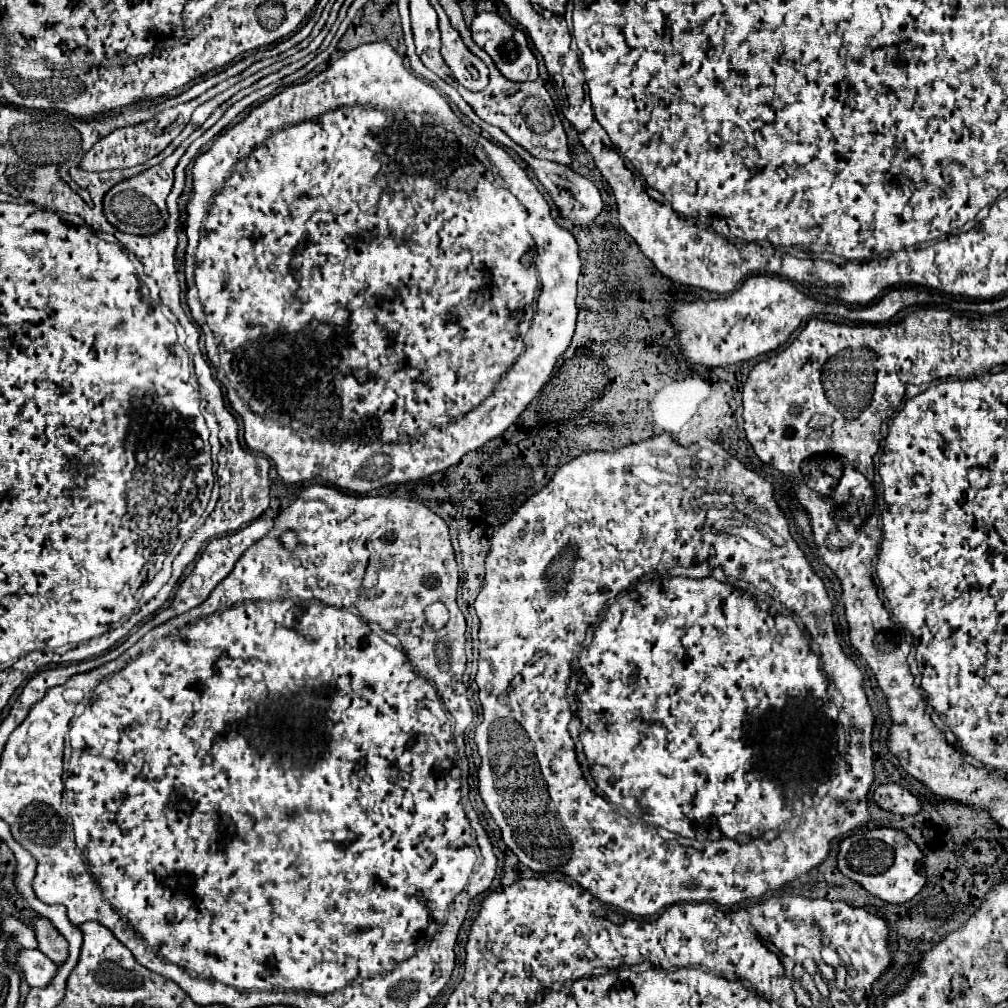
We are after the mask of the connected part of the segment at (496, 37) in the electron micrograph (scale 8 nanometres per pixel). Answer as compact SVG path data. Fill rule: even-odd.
M477 13L471 25L471 33L473 33L473 41L491 55L491 59L495 61L497 69L511 81L535 81L539 77L537 73L537 59L531 53L527 39L523 35L523 31L507 25L499 15L495 13Z

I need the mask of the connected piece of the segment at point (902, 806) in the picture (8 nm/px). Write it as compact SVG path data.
M895 783L879 785L875 789L875 801L881 809L897 815L917 815L923 809L921 801L915 795Z

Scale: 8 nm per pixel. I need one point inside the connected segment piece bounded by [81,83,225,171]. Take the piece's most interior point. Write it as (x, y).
(136, 144)

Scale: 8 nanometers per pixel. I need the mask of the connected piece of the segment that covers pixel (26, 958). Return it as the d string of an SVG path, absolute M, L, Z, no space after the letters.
M23 949L17 963L23 969L29 987L47 987L57 975L57 965L53 965L39 949Z

